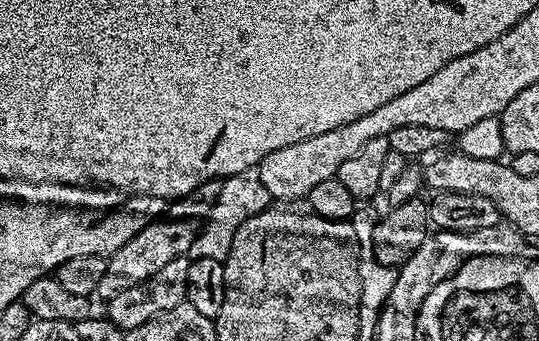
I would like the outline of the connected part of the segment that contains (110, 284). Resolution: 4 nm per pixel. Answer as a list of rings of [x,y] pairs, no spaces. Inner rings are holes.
[[[167,217],[157,218],[150,221],[122,249],[118,249],[113,255],[107,256],[108,272],[98,281],[98,289],[95,298],[101,301],[113,299],[122,289],[130,289],[130,285],[138,285],[146,281],[146,277],[154,277],[158,269],[164,268],[167,263],[174,261],[174,257],[187,255],[190,245],[194,245],[198,234],[195,222],[186,219],[169,219]]]

